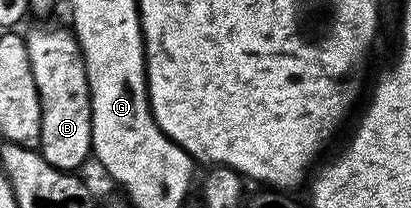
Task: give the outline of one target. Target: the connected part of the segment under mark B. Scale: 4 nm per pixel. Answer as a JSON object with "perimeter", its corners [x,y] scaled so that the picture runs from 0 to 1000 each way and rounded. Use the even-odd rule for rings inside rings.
{"perimeter":[[[90,125],[58,168],[66,269],[75,288],[75,365],[85,365],[85,423],[100,505],[100,740],[146,817],[195,822],[207,774],[219,774],[221,481],[207,341],[207,274],[175,139],[148,125],[119,135]]]}

